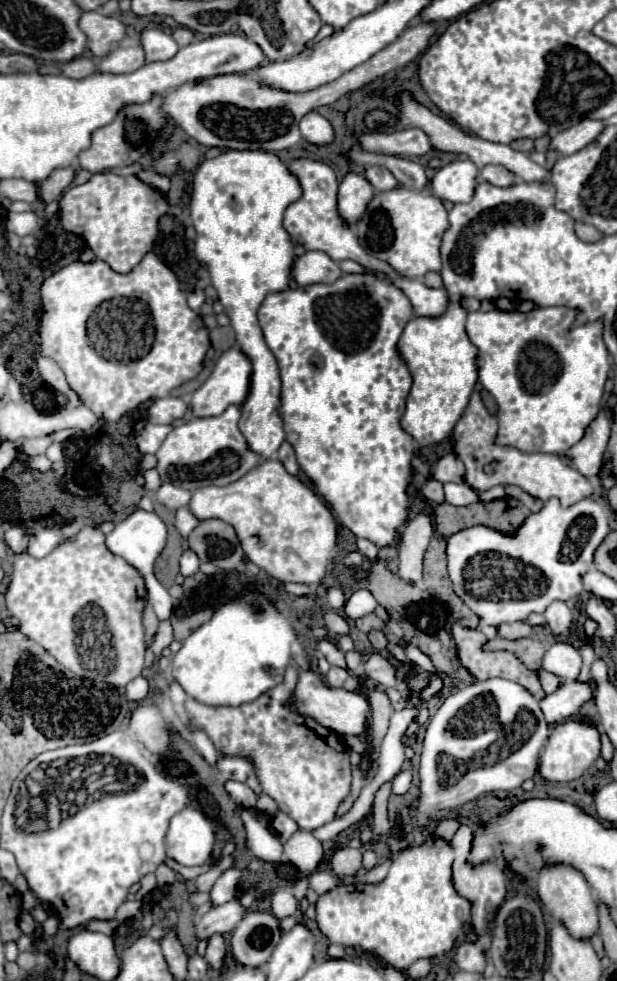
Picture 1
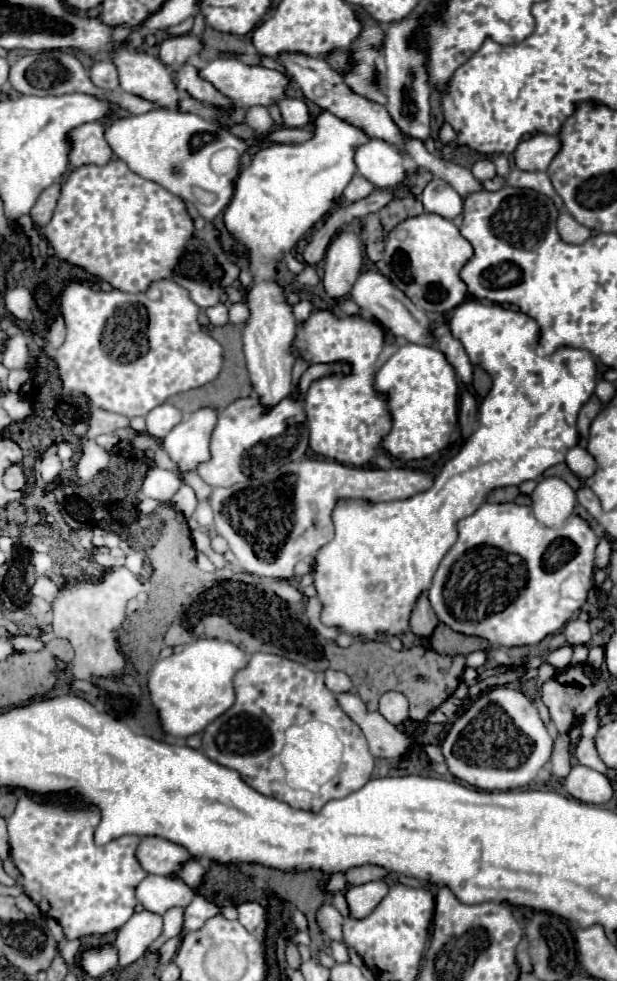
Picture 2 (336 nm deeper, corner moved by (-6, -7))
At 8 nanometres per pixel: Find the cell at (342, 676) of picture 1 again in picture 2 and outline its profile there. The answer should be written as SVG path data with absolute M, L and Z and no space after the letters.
M325 671L325 685L329 691L333 691L335 695L339 693L347 693L347 691L353 691L353 683L349 681L349 677L341 671Z

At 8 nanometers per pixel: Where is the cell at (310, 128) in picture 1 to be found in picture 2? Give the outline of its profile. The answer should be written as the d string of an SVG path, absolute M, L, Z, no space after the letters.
M293 97L281 99L279 101L279 111L281 111L283 123L287 127L305 127L311 121L307 105L301 99L293 99Z

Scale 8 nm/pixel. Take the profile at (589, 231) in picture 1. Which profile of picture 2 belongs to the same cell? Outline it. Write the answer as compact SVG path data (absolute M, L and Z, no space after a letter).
M561 213L557 219L557 231L565 243L585 243L591 235L591 231L577 223L569 213Z

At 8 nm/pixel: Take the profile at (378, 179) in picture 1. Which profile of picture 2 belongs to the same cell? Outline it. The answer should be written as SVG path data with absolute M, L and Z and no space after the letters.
M355 175L355 177L351 179L351 183L345 187L343 197L345 197L349 203L353 203L353 201L359 201L359 199L363 199L363 197L371 195L371 193L373 193L373 189L375 189L375 187L373 187L365 177Z

